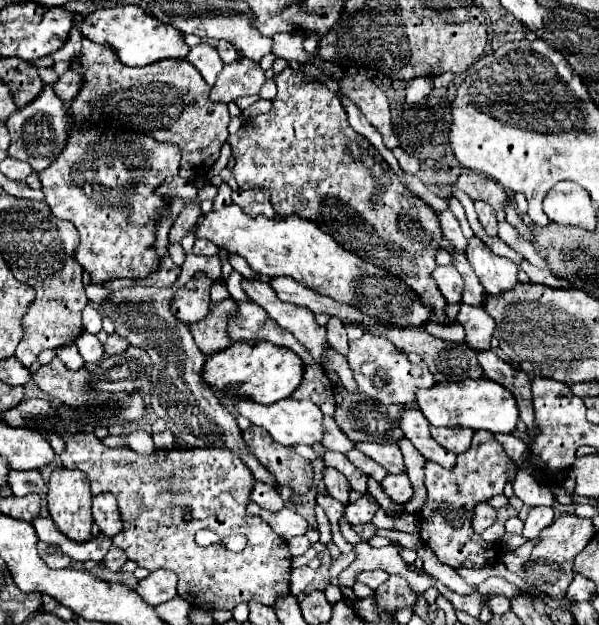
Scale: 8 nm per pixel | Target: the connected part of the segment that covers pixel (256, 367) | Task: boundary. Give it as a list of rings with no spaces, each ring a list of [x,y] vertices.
[[[263,340],[235,342],[227,350],[211,354],[205,360],[205,368],[203,368],[203,382],[209,388],[223,392],[227,398],[245,398],[257,404],[273,404],[283,398],[289,398],[299,386],[301,378],[303,378],[301,358],[287,348],[279,348]]]

